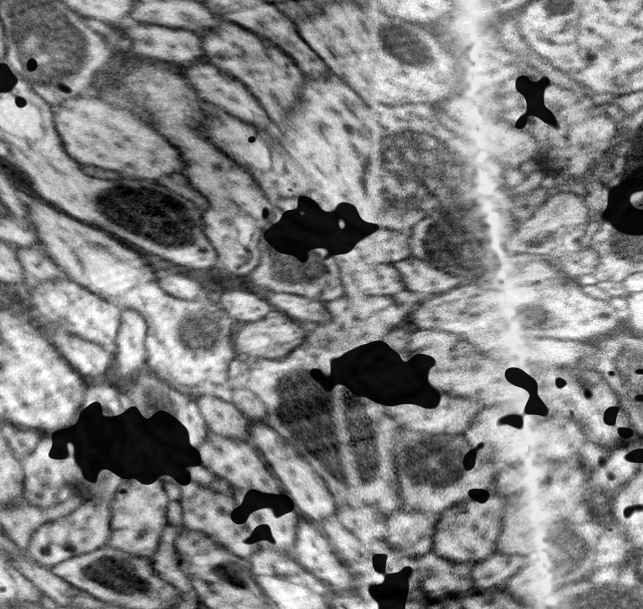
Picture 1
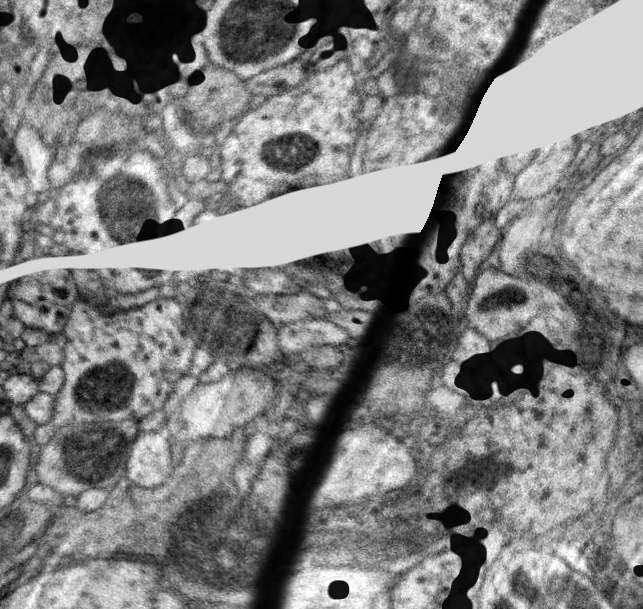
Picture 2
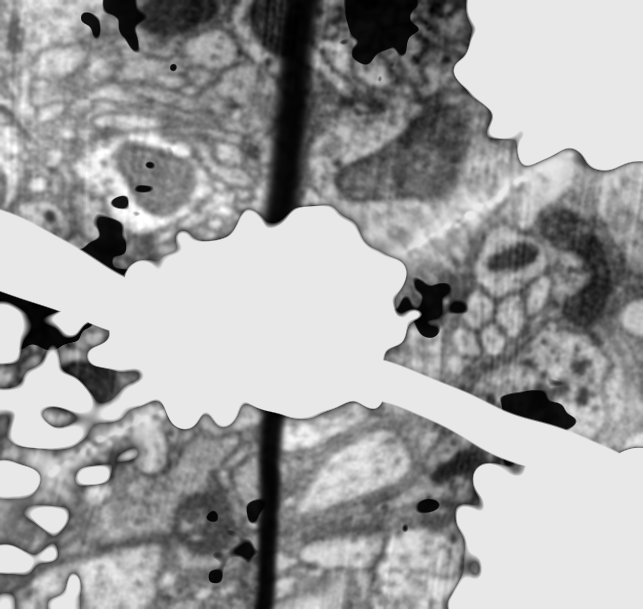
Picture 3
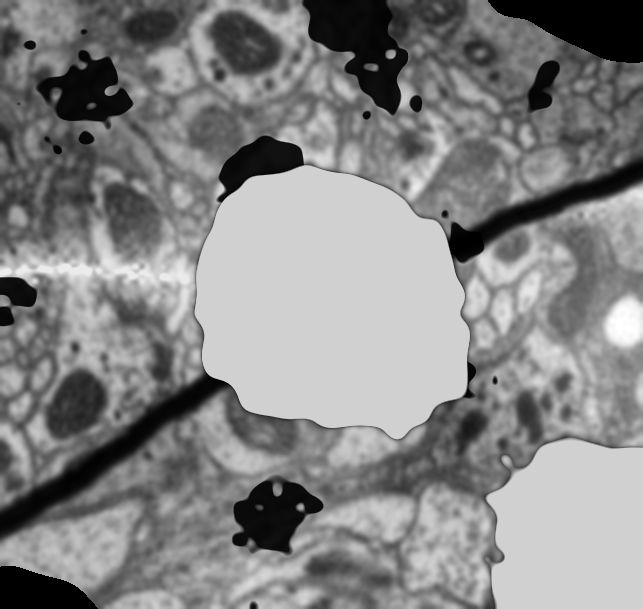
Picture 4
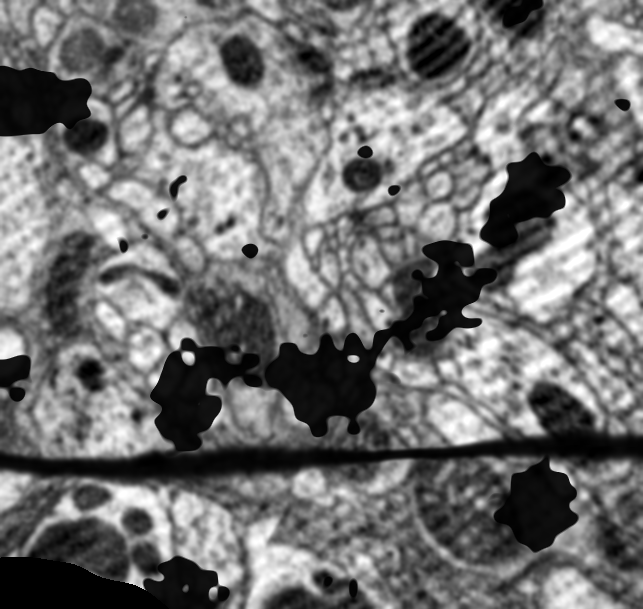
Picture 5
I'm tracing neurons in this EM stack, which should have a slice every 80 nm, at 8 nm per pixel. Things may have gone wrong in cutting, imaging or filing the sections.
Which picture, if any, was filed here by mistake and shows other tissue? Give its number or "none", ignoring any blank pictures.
1

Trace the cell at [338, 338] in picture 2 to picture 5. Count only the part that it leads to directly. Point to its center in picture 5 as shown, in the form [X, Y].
[380, 316]

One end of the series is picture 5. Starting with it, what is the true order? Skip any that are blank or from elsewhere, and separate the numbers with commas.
5, 2, 3, 4

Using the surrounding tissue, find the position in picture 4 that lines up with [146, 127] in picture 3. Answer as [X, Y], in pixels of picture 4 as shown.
[118, 152]

